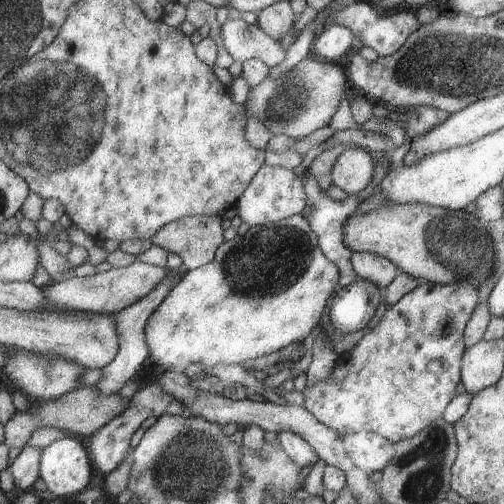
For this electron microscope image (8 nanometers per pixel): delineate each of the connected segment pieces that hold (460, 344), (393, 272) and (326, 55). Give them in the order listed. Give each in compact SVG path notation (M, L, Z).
M470 279L461 280L454 284L439 285L422 280L420 284L410 292L402 295L402 298L396 304L390 305L385 314L382 316L380 322L367 332L363 339L354 345L346 353L340 354L336 363L334 372L330 375L328 380L316 383L312 386L306 386L303 390L304 403L302 406L306 407L312 415L314 415L320 422L326 424L341 435L346 436L350 433L359 433L360 431L381 434L393 443L410 438L417 432L420 432L426 426L431 425L437 418L443 416L444 411L450 401L456 396L456 386L461 381L461 364L463 352L467 348L465 345L464 331L467 322L472 316L473 310L478 304L478 287L471 283Z
M353 252L351 261L358 278L375 284L380 290L385 290L401 272L391 260L372 253Z
M329 25L314 42L314 55L323 60L340 63L354 42L354 33L342 25Z

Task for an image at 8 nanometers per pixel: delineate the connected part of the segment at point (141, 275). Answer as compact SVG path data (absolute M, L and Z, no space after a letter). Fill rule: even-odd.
M135 261L126 267L112 267L109 271L91 277L74 277L64 282L53 282L45 287L47 295L61 306L61 310L76 310L82 313L113 315L146 296L167 275L166 269Z

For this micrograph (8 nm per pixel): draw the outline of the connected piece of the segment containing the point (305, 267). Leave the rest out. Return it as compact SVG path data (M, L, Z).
M298 213L297 215L285 218L277 223L250 227L244 235L237 235L232 240L224 241L218 247L212 262L204 266L188 270L188 272L179 280L178 284L172 287L172 290L166 295L166 298L160 303L160 306L147 319L145 326L145 339L149 348L151 363L158 366L164 366L166 369L176 369L184 371L194 363L202 363L206 367L216 364L240 364L248 365L258 356L266 356L274 351L281 351L285 346L297 340L304 340L312 329L320 323L320 318L324 314L326 302L333 292L336 292L339 286L340 278L339 268L326 258L326 255L320 248L318 237L312 231L308 219Z

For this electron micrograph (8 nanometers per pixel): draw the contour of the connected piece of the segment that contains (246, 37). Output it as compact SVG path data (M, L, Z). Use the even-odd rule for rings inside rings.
M241 17L234 20L229 20L221 24L221 35L225 49L233 56L234 60L239 60L244 63L248 59L260 59L266 66L278 66L286 56L286 47L280 41L274 40L269 34L262 30L261 26L248 24Z

